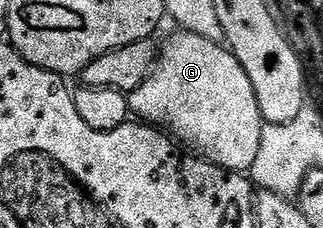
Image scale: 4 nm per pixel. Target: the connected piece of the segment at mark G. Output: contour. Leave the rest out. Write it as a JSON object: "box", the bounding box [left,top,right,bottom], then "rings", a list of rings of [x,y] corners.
{"box":[127,30,265,173],"rings":[[[176,30],[159,49],[151,74],[127,97],[128,111],[137,121],[163,130],[211,164],[242,173],[254,166],[265,122],[246,70],[223,43]]]}

